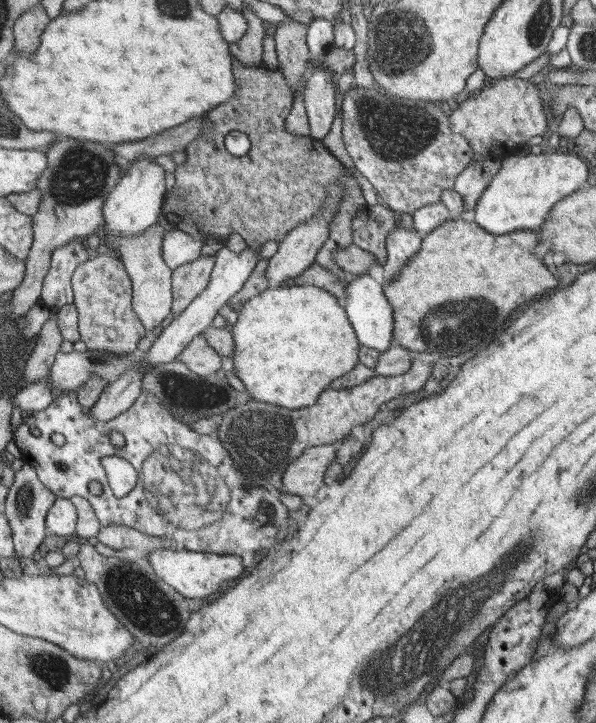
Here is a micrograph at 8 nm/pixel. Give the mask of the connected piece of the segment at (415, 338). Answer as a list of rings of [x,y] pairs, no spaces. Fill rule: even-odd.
[[[455,217],[422,236],[421,250],[391,282],[384,283],[386,298],[393,308],[393,344],[402,345],[413,353],[430,351],[437,357],[454,357],[488,344],[524,300],[528,302],[548,294],[560,284],[559,276],[552,274],[536,255],[540,240],[534,231],[493,235],[474,220]]]

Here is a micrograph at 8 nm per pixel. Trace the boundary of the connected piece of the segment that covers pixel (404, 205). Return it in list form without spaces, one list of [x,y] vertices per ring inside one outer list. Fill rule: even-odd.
[[[356,84],[345,93],[342,100],[342,134],[345,148],[356,168],[372,183],[389,208],[404,214],[441,200],[443,190],[455,188],[457,177],[472,164],[474,148],[467,138],[451,129],[448,116],[442,112],[440,102],[418,101],[402,104],[402,101],[389,96],[378,84],[357,87]]]

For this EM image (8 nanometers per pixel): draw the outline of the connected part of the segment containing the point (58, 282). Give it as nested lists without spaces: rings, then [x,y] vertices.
[[[77,239],[56,248],[52,252],[52,264],[41,288],[39,304],[52,312],[56,312],[66,304],[72,304],[75,301],[73,274],[88,258],[90,258],[88,250]]]

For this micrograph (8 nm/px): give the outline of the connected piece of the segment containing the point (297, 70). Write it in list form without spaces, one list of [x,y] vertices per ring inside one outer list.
[[[292,21],[280,22],[274,31],[275,49],[279,70],[285,75],[289,87],[294,90],[295,97],[300,92],[302,76],[306,72],[306,64],[310,58],[306,46],[306,25]]]

